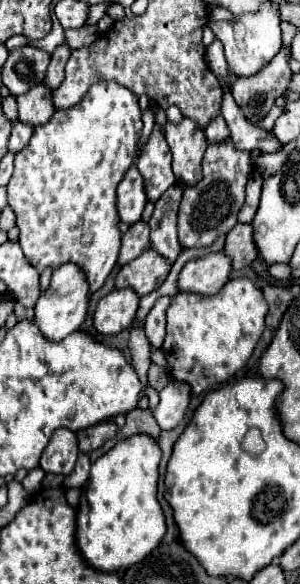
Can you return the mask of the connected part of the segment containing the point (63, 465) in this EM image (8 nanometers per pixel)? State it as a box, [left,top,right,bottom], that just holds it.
[41,429,79,475]

